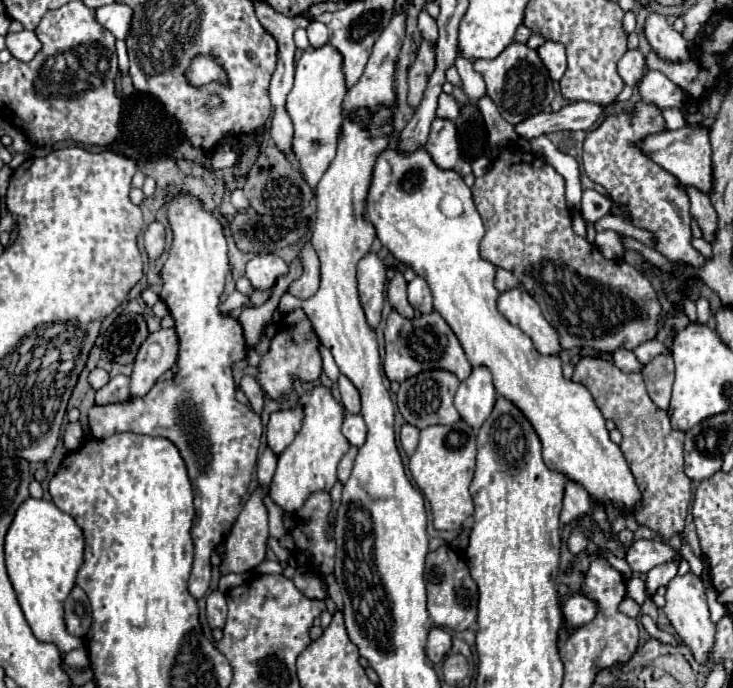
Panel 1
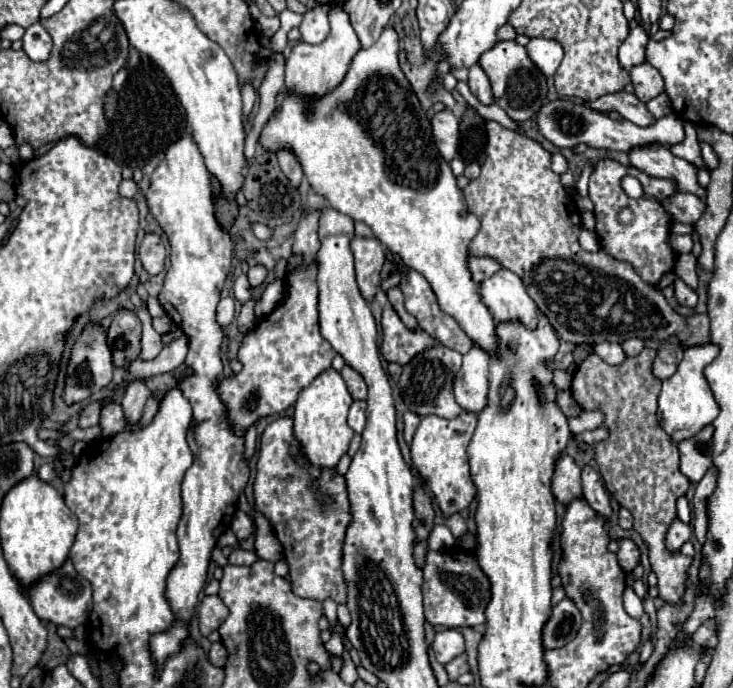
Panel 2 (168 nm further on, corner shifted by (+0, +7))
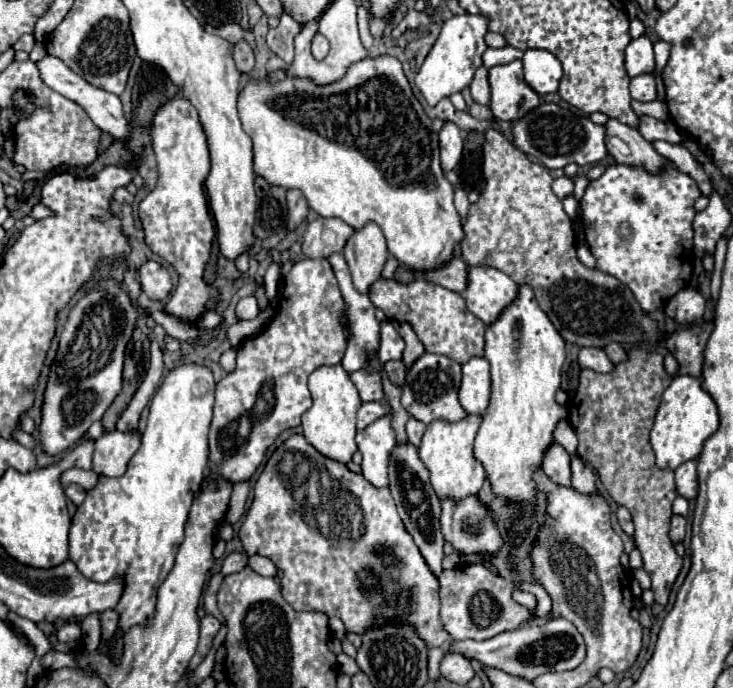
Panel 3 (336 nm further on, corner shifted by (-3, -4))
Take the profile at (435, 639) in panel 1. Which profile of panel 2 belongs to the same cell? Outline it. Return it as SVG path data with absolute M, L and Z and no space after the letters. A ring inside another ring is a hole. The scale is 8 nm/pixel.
M456 629L438 631L434 639L434 653L442 665L450 663L454 657L464 653L464 637Z

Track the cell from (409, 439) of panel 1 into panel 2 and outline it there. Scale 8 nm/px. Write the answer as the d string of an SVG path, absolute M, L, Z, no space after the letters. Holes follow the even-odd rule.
M412 411L404 413L404 439L406 439L406 443L412 441L418 423L420 423L420 417L416 413L412 413Z

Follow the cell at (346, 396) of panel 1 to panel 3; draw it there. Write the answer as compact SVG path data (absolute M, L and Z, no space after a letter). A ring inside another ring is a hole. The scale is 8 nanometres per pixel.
M359 370L351 374L351 382L357 386L359 396L363 402L379 402L383 400L383 388L381 388L381 378L377 372L371 370Z

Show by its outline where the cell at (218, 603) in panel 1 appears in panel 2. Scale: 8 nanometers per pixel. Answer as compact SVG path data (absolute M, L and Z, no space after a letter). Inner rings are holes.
M218 595L204 597L198 607L198 621L200 621L200 633L208 637L214 629L220 627L220 623L228 617L228 609L222 603Z

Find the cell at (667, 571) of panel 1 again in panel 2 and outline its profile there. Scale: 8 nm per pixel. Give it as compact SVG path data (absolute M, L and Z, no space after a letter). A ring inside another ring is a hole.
M676 519L670 525L668 533L666 533L666 547L668 547L668 551L678 551L682 547L682 543L690 539L690 535L692 535L692 527L688 523L682 523L680 519Z

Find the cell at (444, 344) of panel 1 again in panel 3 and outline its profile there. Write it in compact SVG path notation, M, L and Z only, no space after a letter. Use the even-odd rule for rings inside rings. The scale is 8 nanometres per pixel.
M391 320L381 322L381 344L379 344L379 360L389 362L389 360L401 360L401 354L405 350L405 342L401 334L397 332L395 324Z

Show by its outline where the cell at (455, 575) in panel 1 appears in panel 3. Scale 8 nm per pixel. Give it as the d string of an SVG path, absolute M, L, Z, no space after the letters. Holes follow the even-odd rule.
M473 564L473 566L459 566L453 570L443 570L439 576L439 598L441 598L441 622L445 632L453 638L453 640L487 640L493 638L495 634L501 634L505 630L515 630L517 626L521 626L527 618L529 618L529 610L521 604L517 604L511 594L513 594L513 580L505 580L499 574L493 574L491 570L487 570L481 564Z

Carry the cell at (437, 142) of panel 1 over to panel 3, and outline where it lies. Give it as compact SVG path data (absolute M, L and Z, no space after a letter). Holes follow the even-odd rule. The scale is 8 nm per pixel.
M445 122L445 126L441 128L439 144L441 144L441 168L449 172L457 166L463 152L463 138L453 122Z

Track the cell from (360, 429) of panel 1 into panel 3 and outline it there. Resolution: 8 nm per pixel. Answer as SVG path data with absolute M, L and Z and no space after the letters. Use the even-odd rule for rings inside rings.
M367 402L367 404L361 404L361 408L357 412L357 430L365 430L375 418L383 416L385 410L391 410L391 408L385 406L383 402Z

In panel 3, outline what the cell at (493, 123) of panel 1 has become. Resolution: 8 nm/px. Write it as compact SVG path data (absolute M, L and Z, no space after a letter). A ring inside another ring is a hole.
M479 68L479 72L475 72L475 78L471 82L471 96L475 102L479 104L489 104L491 102L491 86L489 86L489 80L487 80L487 68Z

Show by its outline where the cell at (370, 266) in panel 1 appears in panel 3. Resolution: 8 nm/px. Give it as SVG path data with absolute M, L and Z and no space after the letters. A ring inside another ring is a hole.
M367 224L347 240L343 248L345 260L351 270L353 286L367 294L371 284L381 278L381 270L389 258L385 236L377 224Z

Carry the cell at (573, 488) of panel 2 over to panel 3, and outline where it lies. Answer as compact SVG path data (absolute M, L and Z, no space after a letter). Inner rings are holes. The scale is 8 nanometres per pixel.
M551 444L547 456L541 464L541 470L551 478L551 482L571 488L571 456L561 444Z

